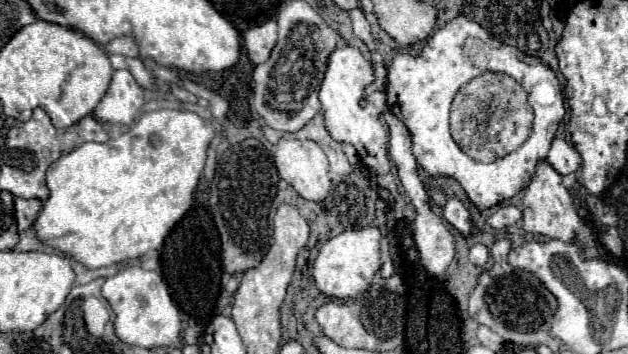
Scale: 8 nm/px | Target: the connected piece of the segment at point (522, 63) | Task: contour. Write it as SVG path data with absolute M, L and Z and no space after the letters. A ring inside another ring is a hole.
M457 17L445 27L437 29L425 41L425 47L417 57L407 53L397 55L389 67L387 79L387 105L391 113L409 129L413 141L413 155L421 169L429 177L445 175L457 179L469 201L479 211L487 211L495 205L505 203L525 185L529 185L537 163L547 157L555 131L565 115L557 75L539 57L529 57L511 45L495 41L479 23L467 17ZM485 71L507 73L517 79L529 93L529 105L535 111L531 137L517 151L491 163L481 163L467 157L453 141L449 131L449 107L457 89Z

